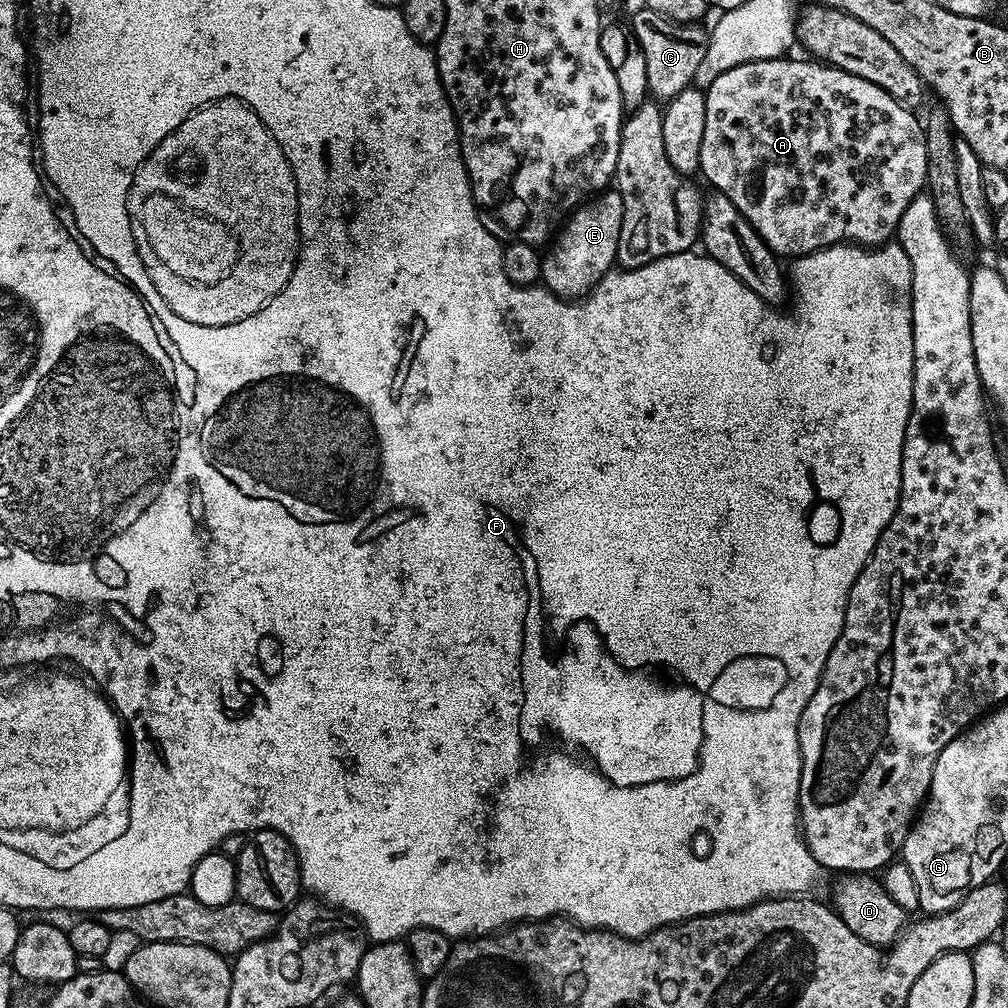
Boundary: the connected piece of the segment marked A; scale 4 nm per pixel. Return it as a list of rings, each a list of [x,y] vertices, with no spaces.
[[[751,60],[718,74],[714,82],[706,85],[704,92],[706,130],[702,133],[700,172],[713,184],[711,187],[715,191],[730,198],[730,202],[738,206],[750,226],[764,239],[764,245],[780,258],[808,258],[823,249],[843,245],[843,240],[857,240],[860,244],[884,244],[888,239],[891,241],[896,235],[896,227],[906,206],[910,206],[910,202],[914,202],[914,198],[925,191],[928,183],[924,124],[916,121],[917,113],[894,102],[894,98],[890,98],[890,94],[882,90],[882,86],[874,86],[874,82],[866,82],[866,78],[858,78],[824,62],[808,60]]]

